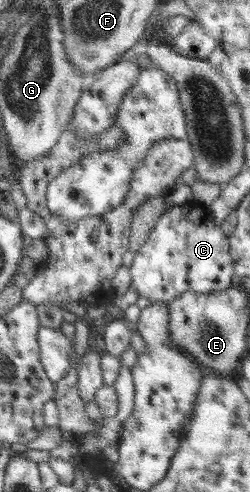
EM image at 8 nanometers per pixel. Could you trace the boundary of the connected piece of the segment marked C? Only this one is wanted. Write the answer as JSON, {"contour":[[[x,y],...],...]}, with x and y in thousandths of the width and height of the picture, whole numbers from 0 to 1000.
{"contour":[[[776,407],[696,417],[636,441],[580,496],[536,516],[528,577],[564,604],[672,616],[736,593],[840,596],[936,579],[912,478],[860,457],[828,421]]]}

